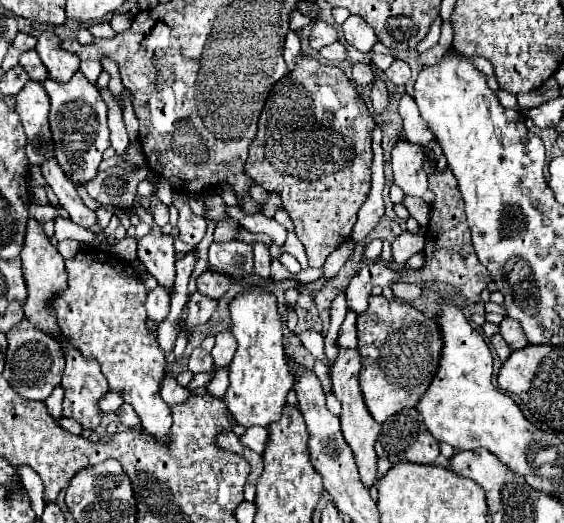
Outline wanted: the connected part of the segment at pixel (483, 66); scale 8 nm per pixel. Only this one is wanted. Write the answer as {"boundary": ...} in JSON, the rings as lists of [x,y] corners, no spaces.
{"boundary":[[[463,56],[463,59],[469,61],[470,63],[474,63],[474,65],[476,65],[476,67],[481,72],[483,72],[488,78],[494,76],[494,68],[492,67],[492,64],[488,60],[477,56],[473,57]]]}

